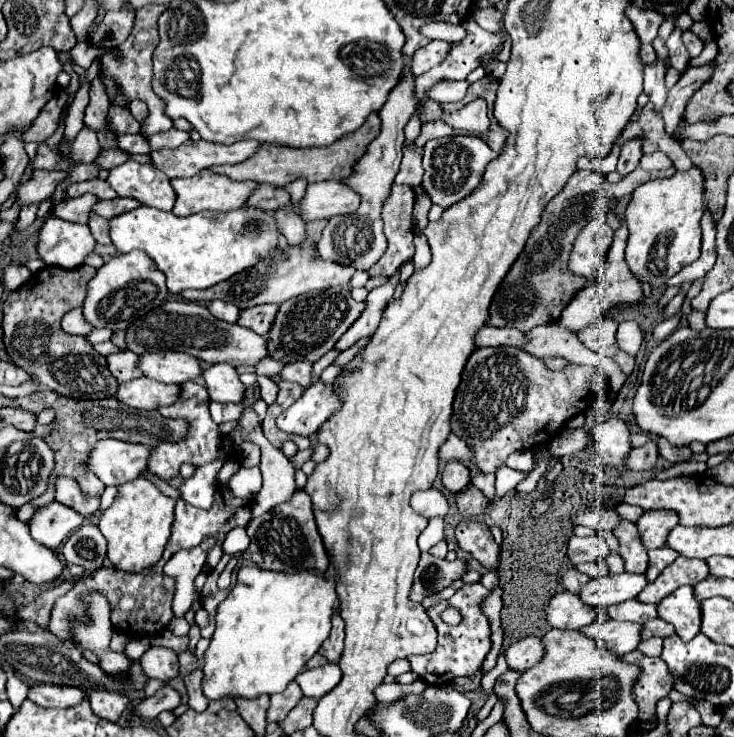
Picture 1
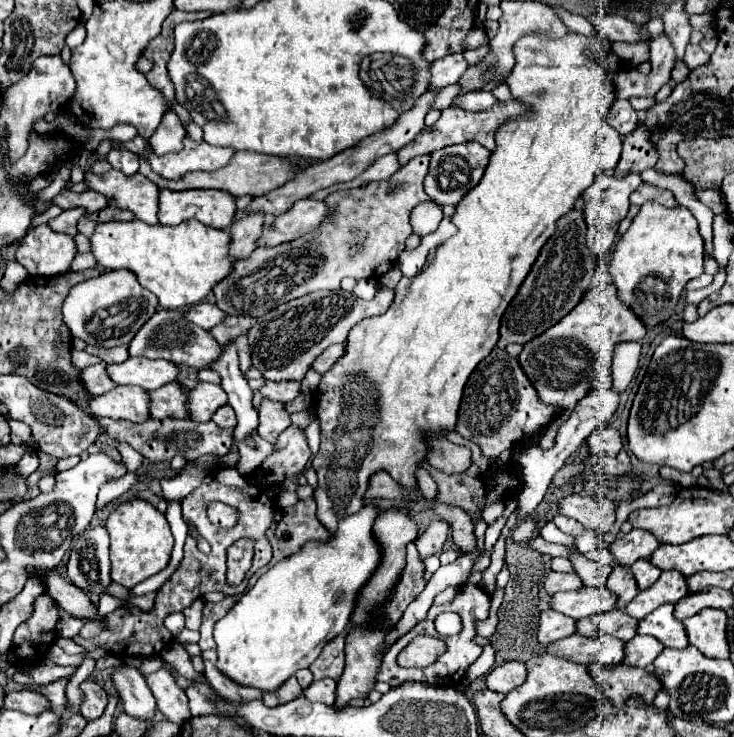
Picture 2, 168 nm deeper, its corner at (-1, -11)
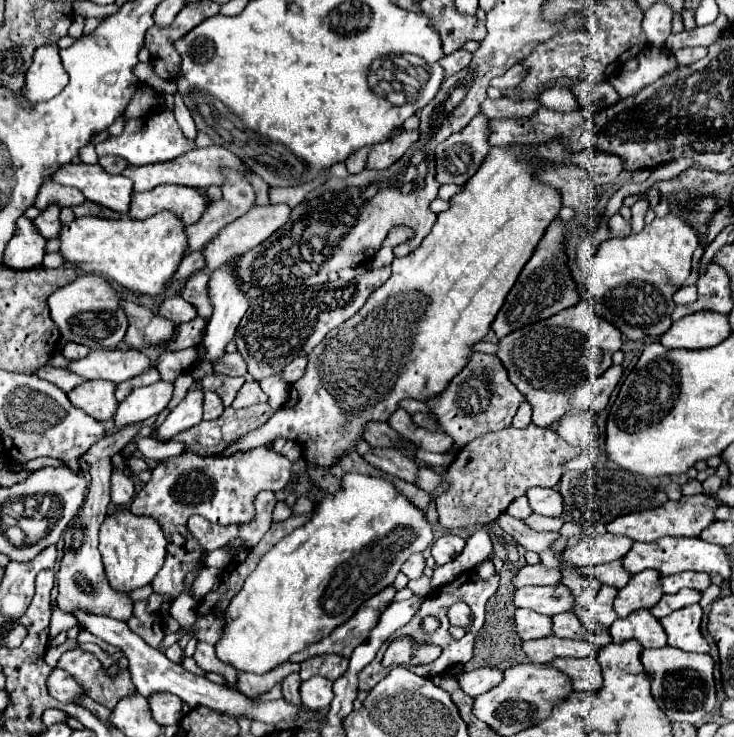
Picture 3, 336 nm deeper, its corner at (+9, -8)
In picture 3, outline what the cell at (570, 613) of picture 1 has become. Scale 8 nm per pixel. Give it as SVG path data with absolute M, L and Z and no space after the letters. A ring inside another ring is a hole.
M518 609L514 619L516 619L518 635L524 641L542 639L542 637L552 635L552 617L548 617L548 615L540 615L530 609Z

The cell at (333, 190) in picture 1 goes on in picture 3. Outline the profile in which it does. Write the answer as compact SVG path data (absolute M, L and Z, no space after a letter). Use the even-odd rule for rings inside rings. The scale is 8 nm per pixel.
M280 203L280 205L268 205L268 207L254 207L254 209L250 209L244 217L240 217L240 219L236 219L232 225L228 225L228 227L224 227L218 235L216 235L216 239L212 239L210 243L208 243L208 247L206 247L206 265L208 265L208 269L218 269L218 267L222 267L226 261L230 261L232 257L238 257L238 255L244 255L244 253L248 253L250 249L254 249L256 245L260 245L262 241L266 241L272 233L276 233L280 227L284 227L286 223L288 223L288 219L290 219L290 213L292 213L292 207L288 207L288 205L284 205L284 203Z

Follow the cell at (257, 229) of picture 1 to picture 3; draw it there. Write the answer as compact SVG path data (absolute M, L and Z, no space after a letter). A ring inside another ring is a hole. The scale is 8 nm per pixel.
M158 213L144 221L136 219L102 219L84 217L74 219L60 231L60 253L76 269L84 273L96 273L104 279L112 279L126 291L144 293L150 297L166 295L174 281L182 257L188 249L188 235L184 221L174 213Z

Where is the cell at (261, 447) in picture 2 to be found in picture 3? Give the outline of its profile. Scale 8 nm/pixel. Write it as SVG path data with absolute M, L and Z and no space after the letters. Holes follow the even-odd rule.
M214 373L214 375L210 375L210 377L204 377L204 379L200 381L200 385L202 385L204 389L214 391L214 393L222 399L222 405L224 405L224 407L230 407L232 401L234 401L236 391L240 389L240 385L244 385L244 381L246 381L244 377L228 377L228 375L218 375L218 373Z

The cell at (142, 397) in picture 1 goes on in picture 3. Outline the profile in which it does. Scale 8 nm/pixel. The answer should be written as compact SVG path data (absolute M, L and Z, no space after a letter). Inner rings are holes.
M86 381L68 393L72 405L84 409L98 421L112 421L118 409L118 401L114 397L116 383L112 381Z

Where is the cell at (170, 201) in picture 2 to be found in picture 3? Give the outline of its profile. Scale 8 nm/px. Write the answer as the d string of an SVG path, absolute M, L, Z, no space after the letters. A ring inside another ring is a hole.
M160 185L146 193L134 193L130 205L132 219L146 219L160 211L172 211L186 225L194 225L200 221L208 207L204 195L194 187L178 187L178 185Z

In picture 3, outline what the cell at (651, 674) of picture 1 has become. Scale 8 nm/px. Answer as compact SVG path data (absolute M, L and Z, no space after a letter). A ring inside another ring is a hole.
M584 657L584 659L556 659L550 661L556 669L566 673L574 683L576 691L590 691L598 693L602 689L602 669L594 657Z

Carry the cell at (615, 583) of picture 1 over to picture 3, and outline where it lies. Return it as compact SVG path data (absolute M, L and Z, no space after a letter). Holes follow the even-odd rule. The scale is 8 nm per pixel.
M566 585L556 587L522 587L514 595L514 603L518 607L532 609L542 615L558 615L572 611L574 597Z

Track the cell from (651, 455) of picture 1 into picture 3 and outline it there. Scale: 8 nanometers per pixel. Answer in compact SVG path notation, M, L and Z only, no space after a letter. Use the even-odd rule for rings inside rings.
M528 425L526 429L506 427L496 433L488 433L468 443L446 469L444 475L436 475L428 469L418 469L416 485L426 493L434 493L440 483L448 483L448 489L436 495L436 511L444 529L460 529L492 523L506 507L532 487L554 487L566 463L582 453L580 447L568 445L552 429L540 429Z

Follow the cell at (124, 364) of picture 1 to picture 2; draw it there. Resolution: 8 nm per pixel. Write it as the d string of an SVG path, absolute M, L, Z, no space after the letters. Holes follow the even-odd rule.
M100 362L100 364L94 364L94 366L88 366L88 368L80 370L78 378L82 380L82 386L84 386L92 396L104 394L104 392L108 392L110 388L116 386L116 384L108 378L108 374L106 374L106 362Z

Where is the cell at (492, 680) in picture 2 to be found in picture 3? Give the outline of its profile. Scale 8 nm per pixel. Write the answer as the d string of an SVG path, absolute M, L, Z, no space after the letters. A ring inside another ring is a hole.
M480 667L476 671L462 671L460 673L460 687L466 695L470 697L478 697L486 691L490 691L492 687L500 685L504 679L504 673L500 669L494 669L494 667Z

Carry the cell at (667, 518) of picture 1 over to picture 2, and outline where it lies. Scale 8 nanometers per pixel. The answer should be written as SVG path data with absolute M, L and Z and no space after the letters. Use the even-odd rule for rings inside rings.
M630 530L622 538L616 538L610 544L610 552L614 558L614 564L618 566L632 566L640 558L648 558L660 542L646 530Z

